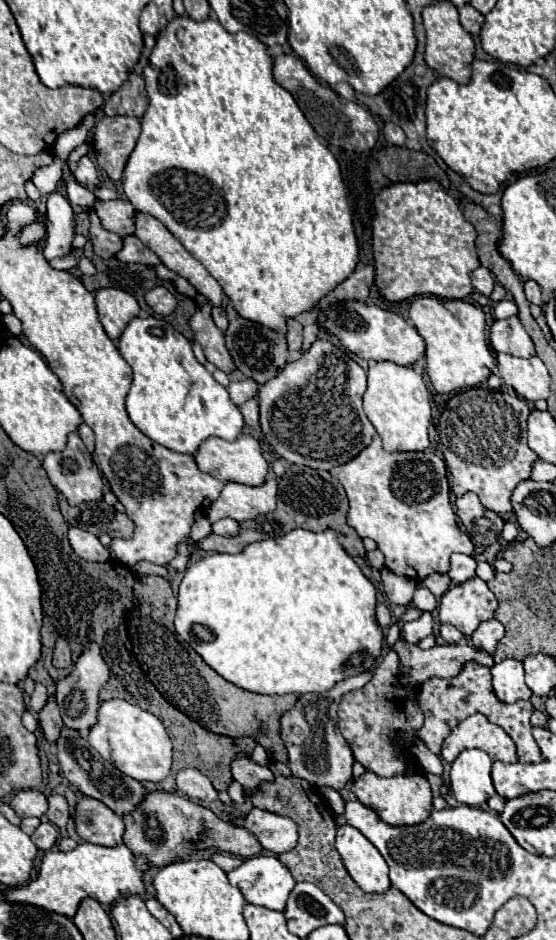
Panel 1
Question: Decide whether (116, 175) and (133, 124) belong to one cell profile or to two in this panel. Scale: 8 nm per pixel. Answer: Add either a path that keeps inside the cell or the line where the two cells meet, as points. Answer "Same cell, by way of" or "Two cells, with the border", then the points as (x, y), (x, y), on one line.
Same cell, by way of (118, 149)

